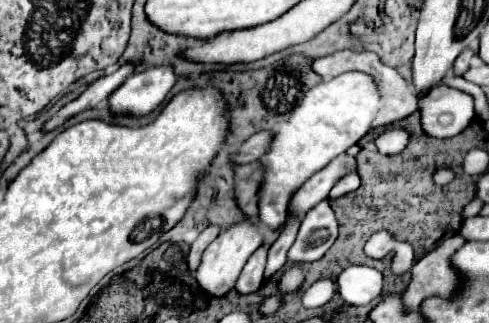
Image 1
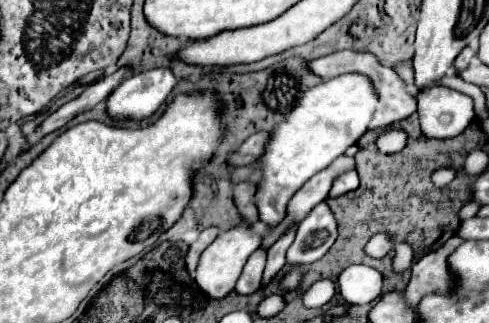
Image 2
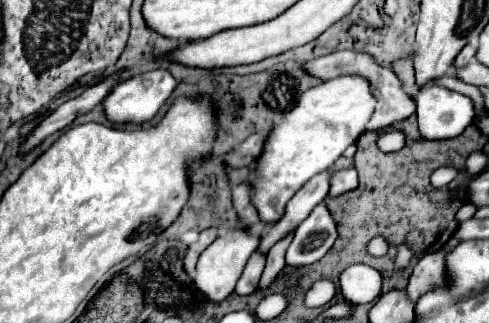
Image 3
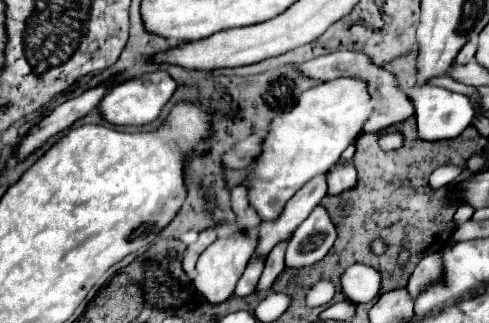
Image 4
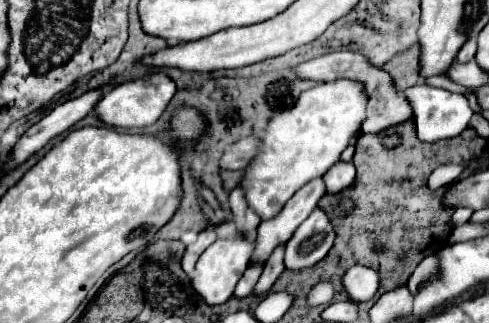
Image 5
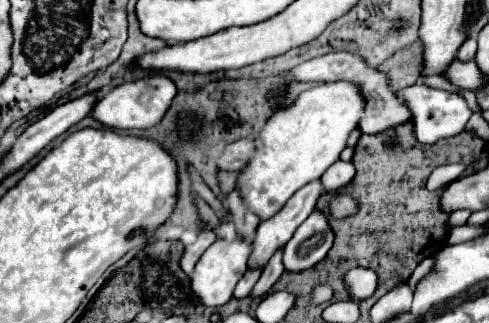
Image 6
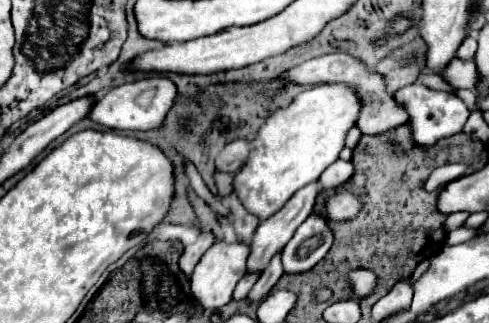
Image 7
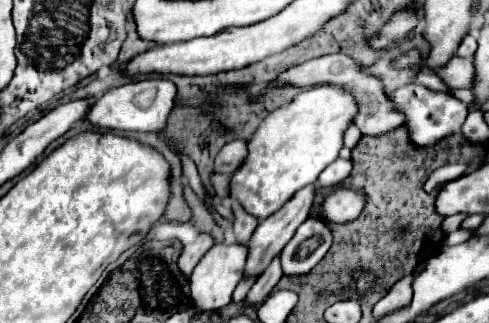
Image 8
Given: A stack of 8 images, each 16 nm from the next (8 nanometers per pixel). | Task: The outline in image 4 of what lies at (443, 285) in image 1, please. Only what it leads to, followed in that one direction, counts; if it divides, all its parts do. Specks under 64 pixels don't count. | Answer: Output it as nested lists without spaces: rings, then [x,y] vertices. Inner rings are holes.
[[[428,254],[420,260],[420,264],[416,266],[416,270],[412,272],[410,280],[408,280],[408,292],[412,296],[418,296],[426,284],[430,284],[432,280],[440,278],[440,254]]]

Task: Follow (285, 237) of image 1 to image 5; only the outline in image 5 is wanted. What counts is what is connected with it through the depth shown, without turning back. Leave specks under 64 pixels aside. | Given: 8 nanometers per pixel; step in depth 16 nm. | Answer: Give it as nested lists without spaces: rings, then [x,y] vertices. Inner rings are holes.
[[[284,246],[278,248],[276,252],[272,252],[268,264],[264,266],[264,272],[262,272],[258,284],[254,286],[254,292],[252,292],[254,296],[262,296],[264,292],[268,292],[268,290],[272,288],[272,284],[278,280],[278,276],[284,272],[284,262],[282,262],[282,258],[284,258]]]

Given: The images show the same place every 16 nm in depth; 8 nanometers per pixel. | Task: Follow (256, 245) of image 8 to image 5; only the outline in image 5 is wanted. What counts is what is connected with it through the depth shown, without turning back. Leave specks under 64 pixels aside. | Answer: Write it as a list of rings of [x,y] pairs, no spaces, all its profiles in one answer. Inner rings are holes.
[[[316,178],[308,182],[304,188],[300,188],[296,196],[292,196],[292,200],[288,200],[288,204],[272,220],[260,222],[250,264],[266,264],[274,248],[286,244],[292,238],[298,224],[302,224],[302,220],[308,218],[308,214],[316,208],[324,192],[326,188],[322,178]]]

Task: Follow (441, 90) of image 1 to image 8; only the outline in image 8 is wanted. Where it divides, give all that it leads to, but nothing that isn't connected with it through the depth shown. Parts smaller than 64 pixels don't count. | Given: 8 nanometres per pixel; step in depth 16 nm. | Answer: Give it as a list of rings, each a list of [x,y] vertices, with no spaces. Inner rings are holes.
[[[406,84],[392,92],[388,92],[388,100],[392,100],[392,108],[404,112],[404,126],[408,128],[408,136],[416,148],[434,146],[442,138],[458,132],[468,116],[468,108],[464,102],[456,100],[448,92],[434,92],[418,84]]]

